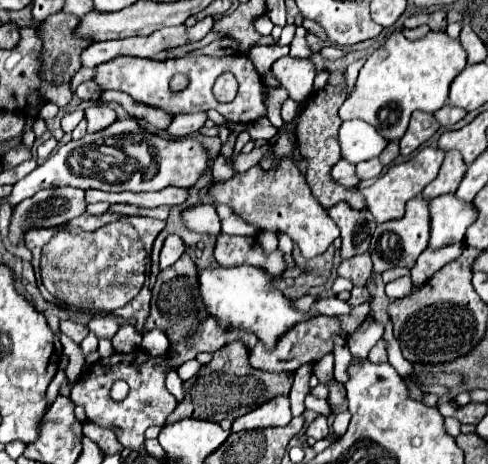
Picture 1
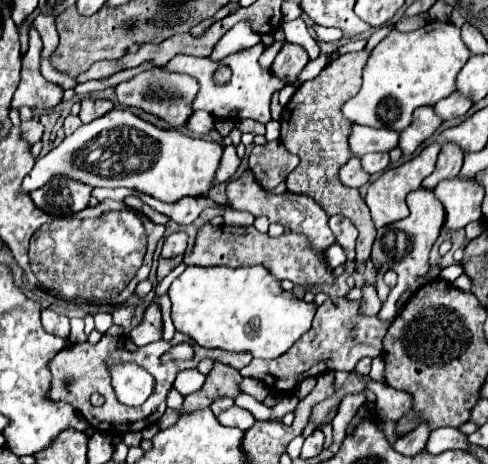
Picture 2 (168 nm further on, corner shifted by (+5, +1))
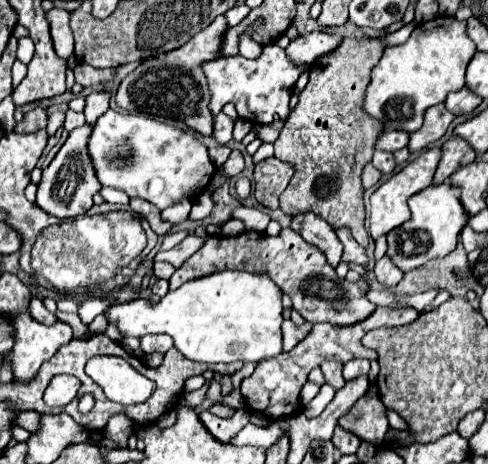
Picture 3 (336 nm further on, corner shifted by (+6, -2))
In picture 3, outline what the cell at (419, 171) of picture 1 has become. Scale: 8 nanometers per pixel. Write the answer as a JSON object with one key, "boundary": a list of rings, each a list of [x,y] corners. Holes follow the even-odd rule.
{"boundary":[[[432,147],[428,151],[424,151],[422,155],[418,155],[414,161],[410,161],[404,169],[400,169],[398,173],[394,173],[388,181],[384,181],[370,197],[370,235],[374,241],[382,235],[386,235],[388,231],[392,231],[394,227],[402,225],[406,219],[410,219],[410,209],[406,205],[408,197],[412,197],[414,193],[426,189],[428,185],[432,185],[432,177],[436,171],[436,165],[440,161],[440,149]]]}

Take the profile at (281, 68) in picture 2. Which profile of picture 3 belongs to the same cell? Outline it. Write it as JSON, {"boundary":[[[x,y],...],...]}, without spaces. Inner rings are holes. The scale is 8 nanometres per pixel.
{"boundary":[[[320,31],[300,35],[286,47],[286,55],[296,65],[312,65],[320,55],[328,55],[330,51],[334,51],[340,41],[342,41],[340,35],[328,35]]]}

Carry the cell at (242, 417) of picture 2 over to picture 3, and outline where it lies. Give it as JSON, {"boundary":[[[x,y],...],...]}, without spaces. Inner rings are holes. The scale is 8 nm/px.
{"boundary":[[[238,409],[238,411],[234,413],[234,417],[230,417],[230,419],[222,419],[222,417],[212,415],[210,411],[202,411],[202,413],[200,413],[200,419],[204,421],[204,427],[206,427],[218,441],[226,443],[226,441],[234,439],[234,437],[242,431],[242,427],[250,421],[250,411],[248,411],[248,409]]]}

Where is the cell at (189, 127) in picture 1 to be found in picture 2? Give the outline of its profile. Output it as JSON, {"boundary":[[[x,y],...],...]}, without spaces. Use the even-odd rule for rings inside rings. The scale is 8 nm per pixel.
{"boundary":[[[203,110],[193,112],[193,116],[187,122],[187,130],[197,134],[197,136],[207,136],[213,128],[215,128],[215,118],[209,112],[203,112]]]}

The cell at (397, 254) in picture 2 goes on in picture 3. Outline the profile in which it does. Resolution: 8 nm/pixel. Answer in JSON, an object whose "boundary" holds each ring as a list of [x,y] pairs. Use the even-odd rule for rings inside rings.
{"boundary":[[[450,183],[430,185],[424,191],[412,195],[408,199],[408,207],[412,211],[412,217],[404,225],[392,229],[386,235],[388,239],[386,257],[404,273],[428,263],[434,257],[444,257],[452,253],[458,241],[456,237],[468,221],[468,215],[458,201],[458,191],[456,187],[450,187]]]}

